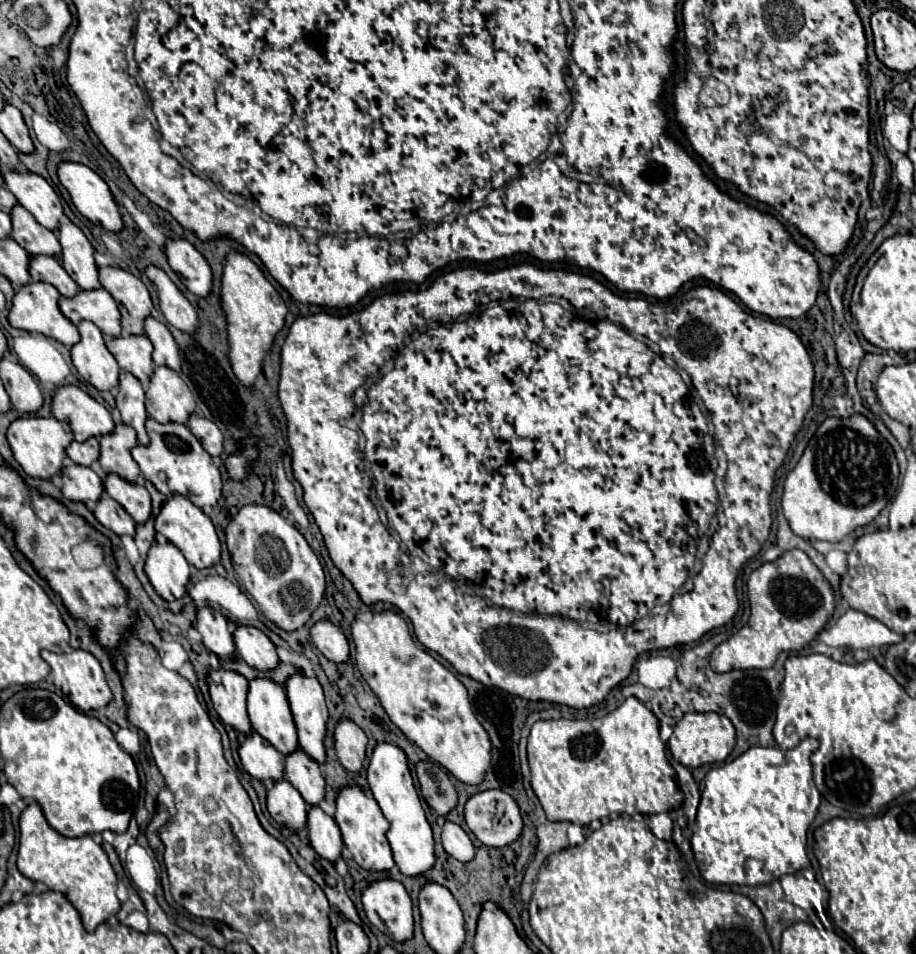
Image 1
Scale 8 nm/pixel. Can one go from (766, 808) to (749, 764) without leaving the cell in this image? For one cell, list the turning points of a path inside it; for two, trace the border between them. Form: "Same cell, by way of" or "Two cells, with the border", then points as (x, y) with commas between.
Same cell, by way of (759, 784)

